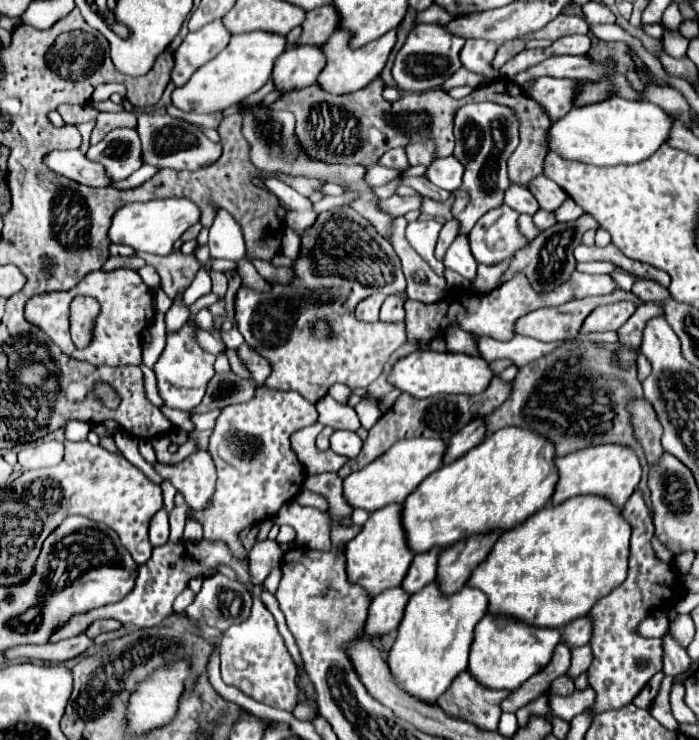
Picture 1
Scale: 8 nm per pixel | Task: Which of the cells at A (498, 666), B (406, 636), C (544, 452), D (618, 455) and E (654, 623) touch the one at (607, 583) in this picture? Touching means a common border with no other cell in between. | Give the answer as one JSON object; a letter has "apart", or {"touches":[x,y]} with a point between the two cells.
{"A":{"touches":[523,621]},"B":{"touches":[481,591]},"C":{"touches":[527,518]},"D":{"touches":[590,494]},"E":"apart"}

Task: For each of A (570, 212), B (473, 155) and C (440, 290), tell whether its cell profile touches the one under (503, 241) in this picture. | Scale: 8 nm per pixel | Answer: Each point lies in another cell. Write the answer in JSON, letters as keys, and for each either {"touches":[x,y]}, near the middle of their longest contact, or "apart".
{"A":"apart","B":{"touches":[482,215]},"C":"apart"}

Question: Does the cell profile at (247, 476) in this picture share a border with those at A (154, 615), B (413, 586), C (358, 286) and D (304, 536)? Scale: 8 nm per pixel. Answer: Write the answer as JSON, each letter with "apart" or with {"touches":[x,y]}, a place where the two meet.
{"A":{"touches":[227,548]},"B":"apart","C":{"touches":[291,390]},"D":{"touches":[283,505]}}

